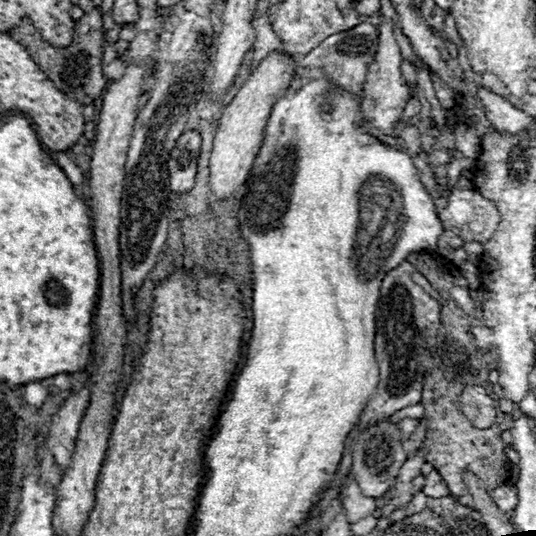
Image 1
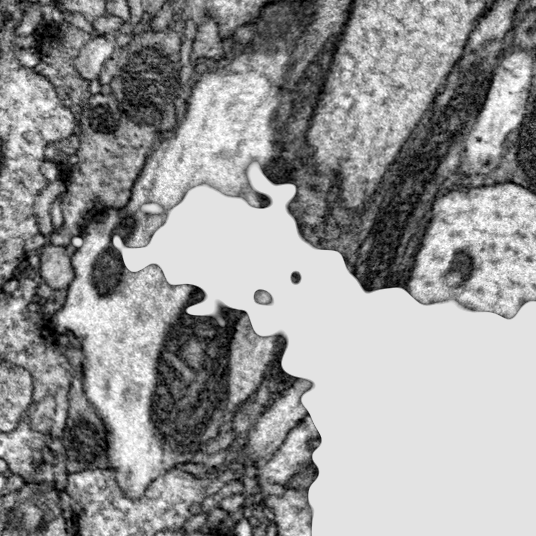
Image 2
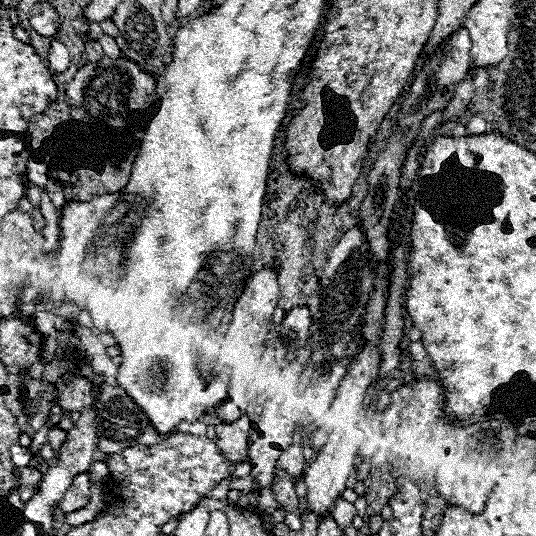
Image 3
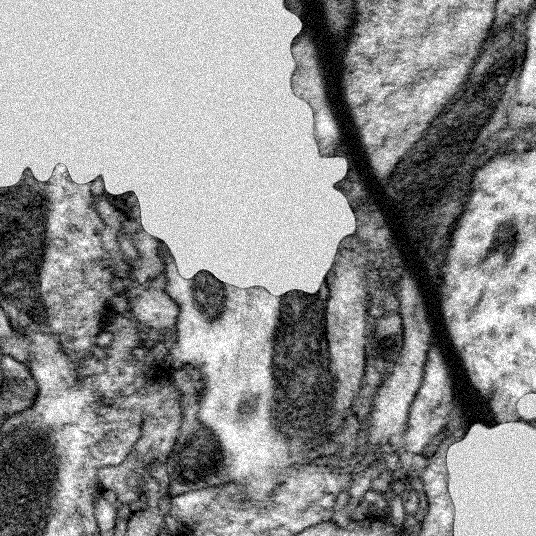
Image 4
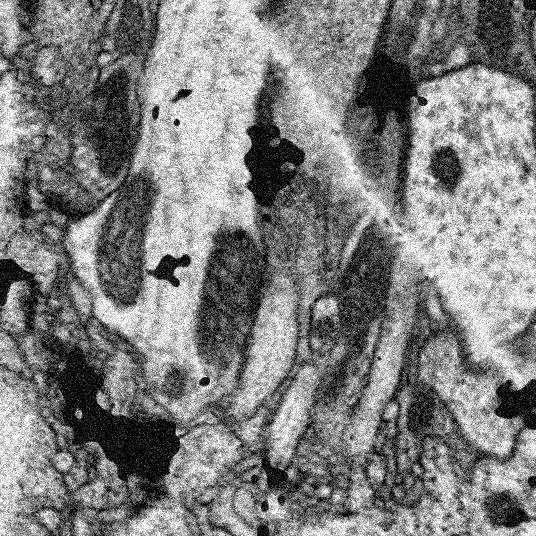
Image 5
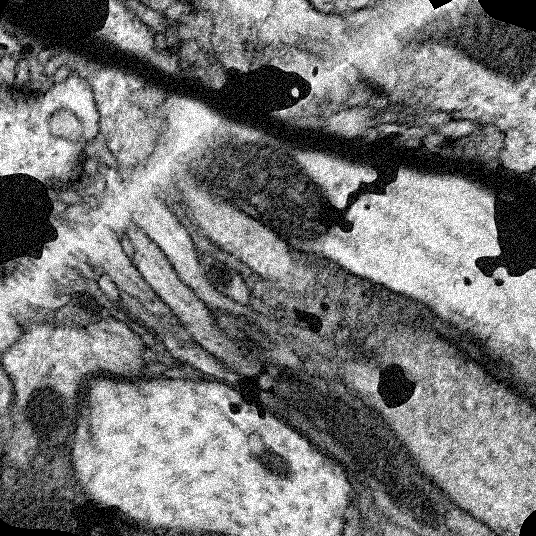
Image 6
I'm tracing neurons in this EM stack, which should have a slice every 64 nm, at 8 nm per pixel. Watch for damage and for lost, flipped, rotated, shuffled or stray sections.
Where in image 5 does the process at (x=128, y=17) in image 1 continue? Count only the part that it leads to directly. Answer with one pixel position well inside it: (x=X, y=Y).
(x=375, y=472)

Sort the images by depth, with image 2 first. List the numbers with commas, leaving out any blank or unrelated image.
2, 4, 6, 3, 5, 1

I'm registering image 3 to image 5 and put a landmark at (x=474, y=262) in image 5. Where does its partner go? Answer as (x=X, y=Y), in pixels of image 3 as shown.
(x=485, y=321)

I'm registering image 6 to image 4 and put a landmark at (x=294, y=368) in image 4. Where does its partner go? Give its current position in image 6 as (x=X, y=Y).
(x=249, y=166)

